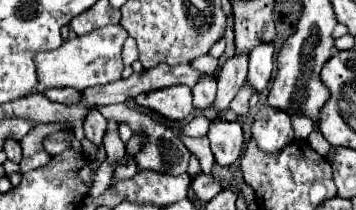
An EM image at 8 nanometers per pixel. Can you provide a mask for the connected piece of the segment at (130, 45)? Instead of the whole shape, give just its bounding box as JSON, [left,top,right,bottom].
[121,40,137,66]

